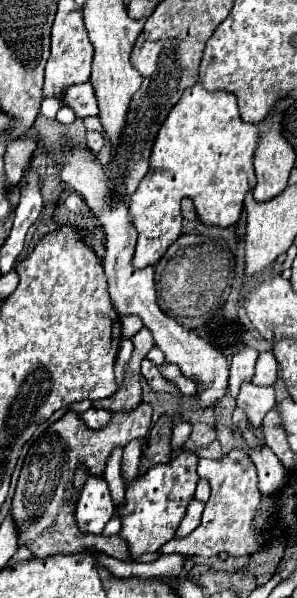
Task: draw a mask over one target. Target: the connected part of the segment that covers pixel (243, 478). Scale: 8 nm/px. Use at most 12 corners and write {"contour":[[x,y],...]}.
{"contour":[[200,459],[212,495],[202,525],[170,555],[254,555],[262,501],[252,459]]}

